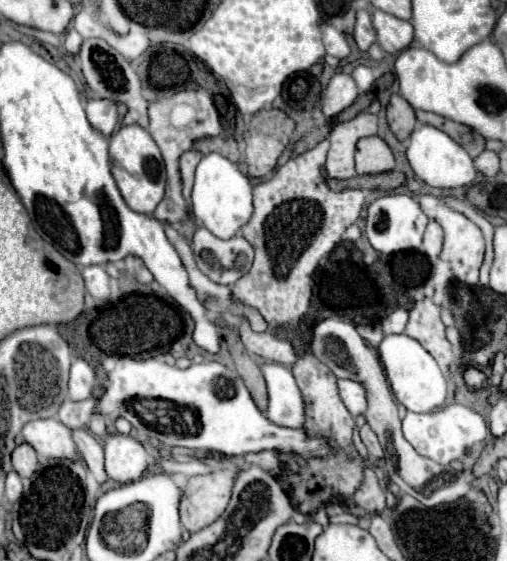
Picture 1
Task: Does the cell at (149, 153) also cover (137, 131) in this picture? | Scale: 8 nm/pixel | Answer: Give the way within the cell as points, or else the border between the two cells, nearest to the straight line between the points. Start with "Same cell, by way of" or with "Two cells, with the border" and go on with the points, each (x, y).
Same cell, by way of (140, 142)

